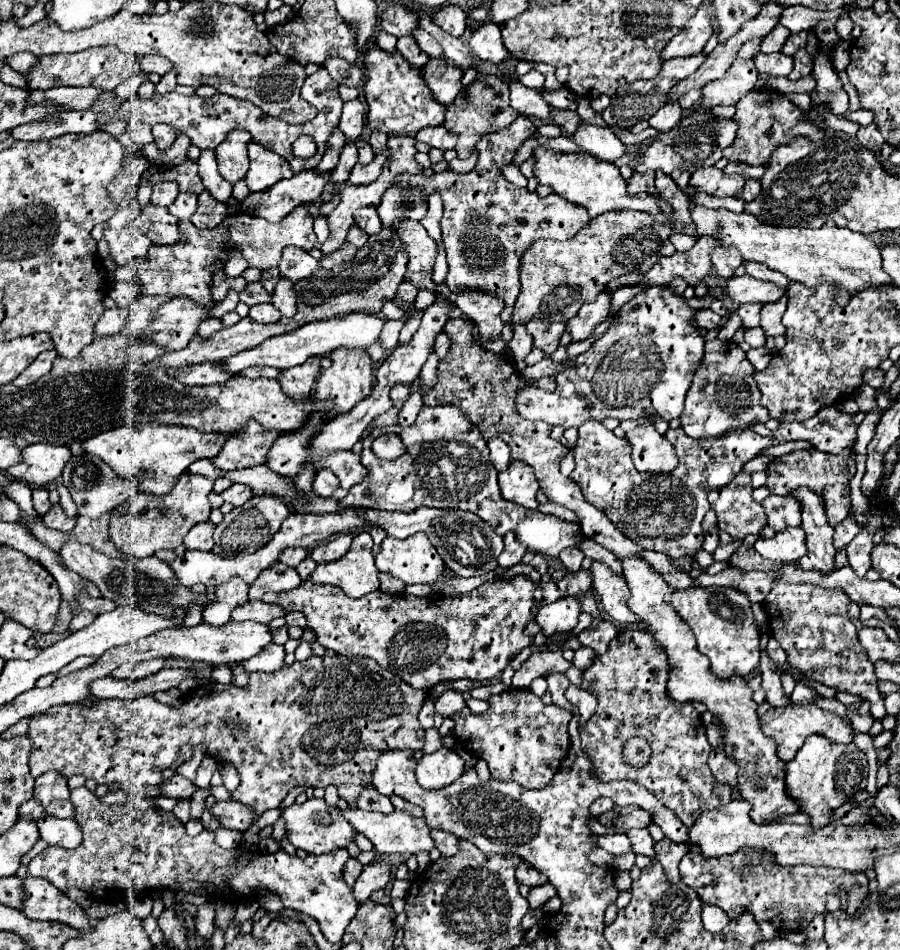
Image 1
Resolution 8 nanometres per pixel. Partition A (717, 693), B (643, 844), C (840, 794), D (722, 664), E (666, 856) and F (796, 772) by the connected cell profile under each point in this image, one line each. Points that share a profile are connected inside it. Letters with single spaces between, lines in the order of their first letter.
A
B
C F
D
E

